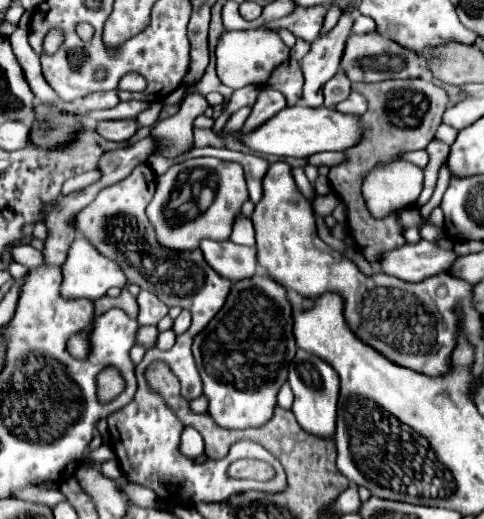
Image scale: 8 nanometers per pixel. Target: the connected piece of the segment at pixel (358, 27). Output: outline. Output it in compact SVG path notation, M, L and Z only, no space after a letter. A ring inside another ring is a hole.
M358 16L354 20L354 26L352 26L352 32L354 34L366 34L366 32L376 32L376 24L372 18L368 16Z

